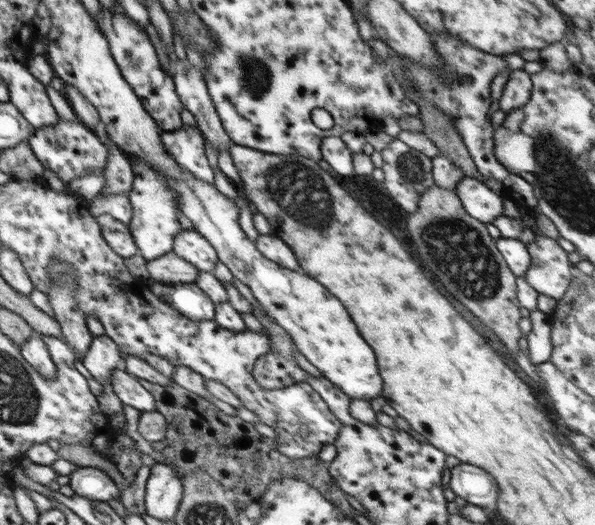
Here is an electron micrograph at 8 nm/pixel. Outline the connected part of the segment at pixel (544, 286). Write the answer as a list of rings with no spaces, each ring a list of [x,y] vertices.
[[[536,236],[534,241],[526,242],[531,258],[530,268],[524,279],[539,294],[558,300],[568,289],[574,277],[574,265],[568,260],[556,239],[547,236]]]

